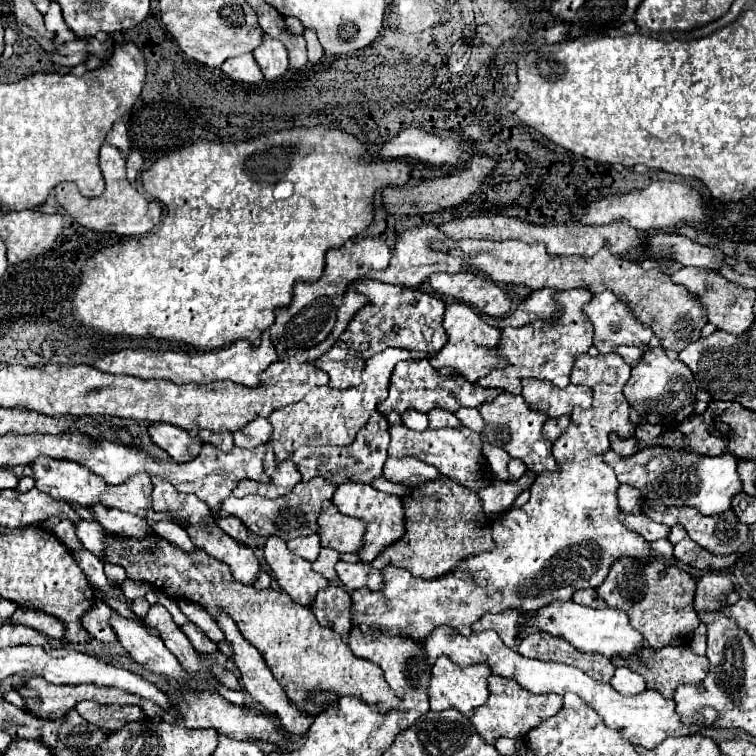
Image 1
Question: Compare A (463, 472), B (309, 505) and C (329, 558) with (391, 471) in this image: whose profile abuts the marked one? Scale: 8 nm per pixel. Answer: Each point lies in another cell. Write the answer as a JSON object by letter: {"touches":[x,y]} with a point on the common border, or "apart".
{"A":{"touches":[419,460]},"B":"apart","C":"apart"}

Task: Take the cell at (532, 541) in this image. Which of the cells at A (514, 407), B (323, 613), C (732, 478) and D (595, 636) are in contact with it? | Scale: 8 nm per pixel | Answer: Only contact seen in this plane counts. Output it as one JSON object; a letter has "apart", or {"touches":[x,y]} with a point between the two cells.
{"A":{"touches":[554,459]},"B":{"touches":[350,609]},"C":{"touches":[611,467]},"D":{"touches":[551,602]}}

